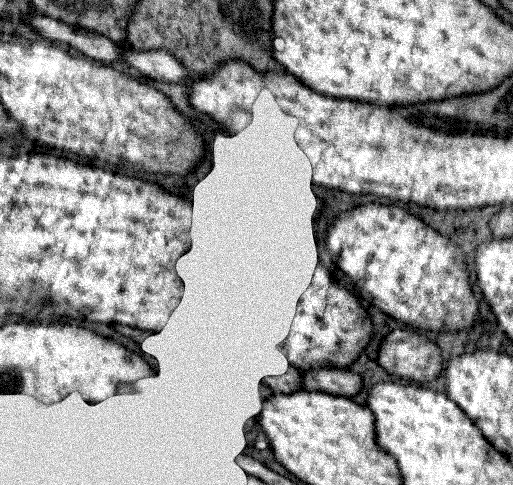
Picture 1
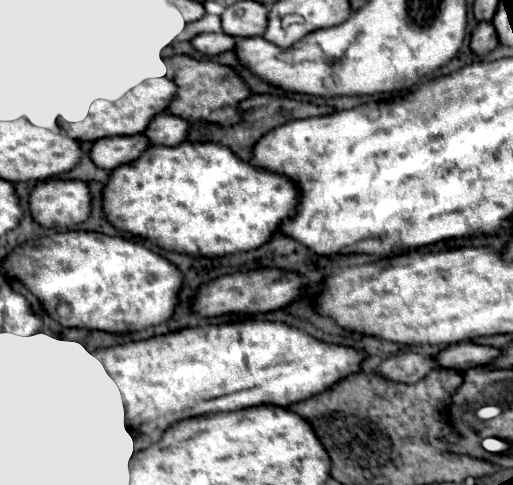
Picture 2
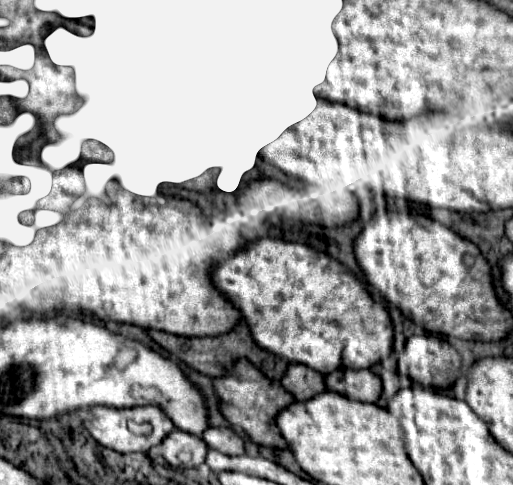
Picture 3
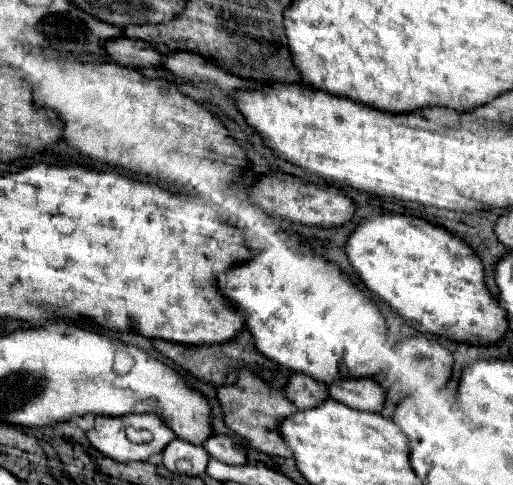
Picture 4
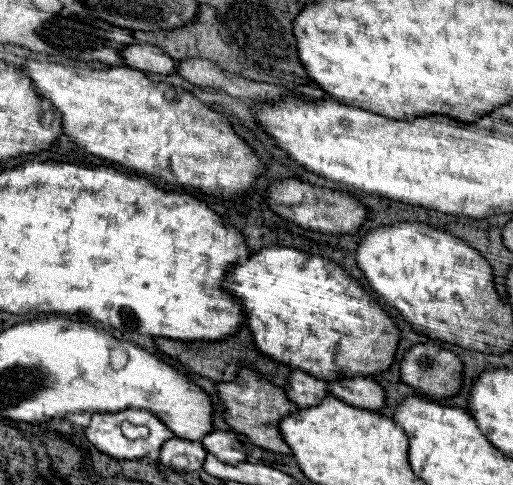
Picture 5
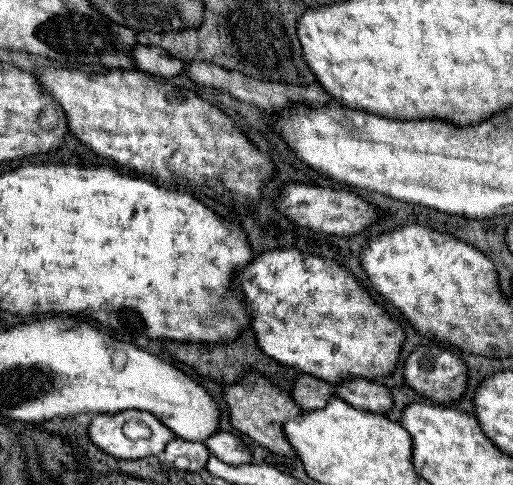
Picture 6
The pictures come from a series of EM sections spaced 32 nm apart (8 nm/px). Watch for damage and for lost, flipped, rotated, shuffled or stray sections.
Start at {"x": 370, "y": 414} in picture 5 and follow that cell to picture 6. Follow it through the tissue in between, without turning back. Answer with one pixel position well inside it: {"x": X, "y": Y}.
{"x": 368, "y": 456}

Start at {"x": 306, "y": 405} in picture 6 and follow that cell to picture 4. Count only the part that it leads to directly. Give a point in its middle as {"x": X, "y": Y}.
{"x": 305, "y": 393}

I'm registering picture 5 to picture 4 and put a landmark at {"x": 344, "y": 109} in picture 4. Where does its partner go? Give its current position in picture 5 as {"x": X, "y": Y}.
{"x": 349, "y": 113}

